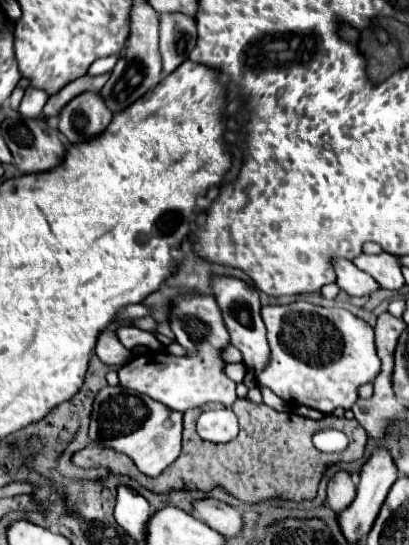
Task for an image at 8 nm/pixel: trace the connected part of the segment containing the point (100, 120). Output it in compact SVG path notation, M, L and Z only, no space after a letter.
M98 91L76 95L58 113L58 129L70 143L86 141L108 127L112 111L106 107Z

